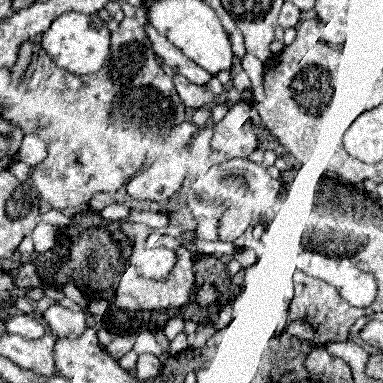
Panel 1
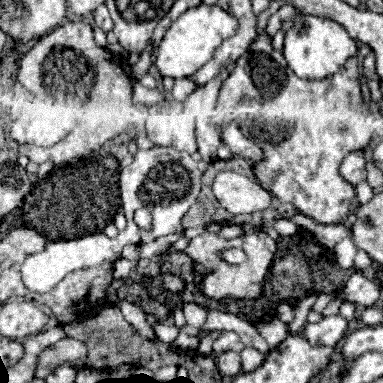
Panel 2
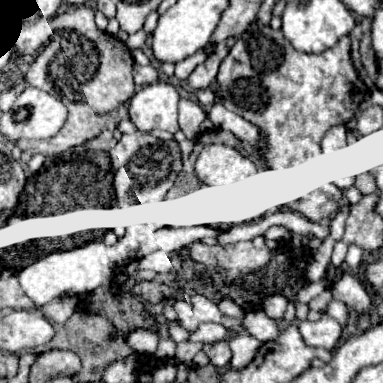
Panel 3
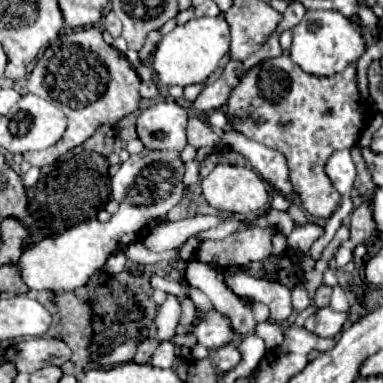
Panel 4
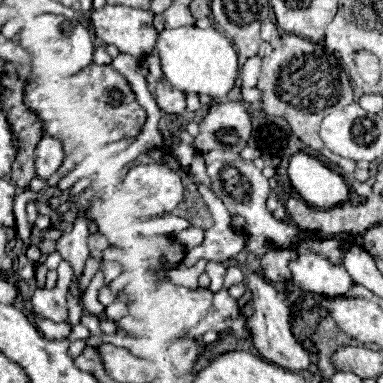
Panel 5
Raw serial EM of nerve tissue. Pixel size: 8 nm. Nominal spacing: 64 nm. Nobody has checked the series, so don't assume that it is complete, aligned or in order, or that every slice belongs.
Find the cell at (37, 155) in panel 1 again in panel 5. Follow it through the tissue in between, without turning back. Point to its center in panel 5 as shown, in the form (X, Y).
(48, 156)

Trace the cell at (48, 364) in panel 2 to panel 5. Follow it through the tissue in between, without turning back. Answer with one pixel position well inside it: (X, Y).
(365, 364)

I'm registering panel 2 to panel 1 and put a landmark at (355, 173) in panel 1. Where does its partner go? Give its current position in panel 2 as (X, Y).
(61, 153)

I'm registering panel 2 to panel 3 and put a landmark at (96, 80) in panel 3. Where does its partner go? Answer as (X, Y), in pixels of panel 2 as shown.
(95, 100)

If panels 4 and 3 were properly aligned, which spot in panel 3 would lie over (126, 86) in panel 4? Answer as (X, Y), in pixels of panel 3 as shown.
(119, 69)

